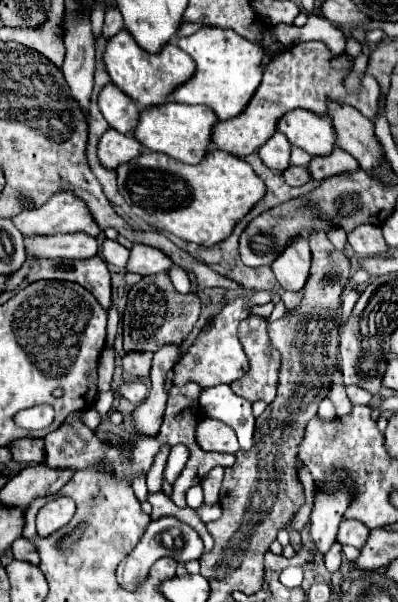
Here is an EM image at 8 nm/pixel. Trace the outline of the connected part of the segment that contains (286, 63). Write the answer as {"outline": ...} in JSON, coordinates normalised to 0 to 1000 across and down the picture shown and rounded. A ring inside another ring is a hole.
{"outline":[[[769,68],[769,71],[734,75],[734,78],[714,78],[668,108],[663,131],[658,131],[648,151],[638,154],[633,168],[623,171],[618,184],[588,198],[548,201],[548,214],[538,214],[538,241],[548,248],[573,251],[608,264],[628,254],[643,254],[693,221],[693,208],[698,208],[704,194],[719,191],[724,184],[769,181],[804,194],[819,194],[824,191],[824,174],[819,174],[824,164],[854,171],[854,174],[884,174],[925,198],[940,198],[950,188],[950,154],[955,154],[950,135],[935,125],[915,121],[905,128],[910,148],[884,154],[864,145],[864,131],[879,125],[884,115],[834,115],[829,98],[834,98],[834,88],[829,88],[824,75],[809,68]],[[678,108],[693,108],[693,115]]]}

